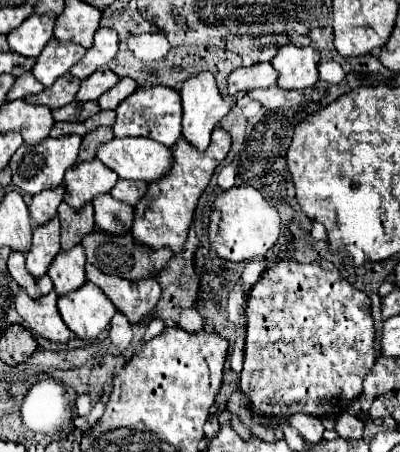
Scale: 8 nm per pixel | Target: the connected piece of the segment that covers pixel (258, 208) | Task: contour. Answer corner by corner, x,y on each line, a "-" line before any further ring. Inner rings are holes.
248,185
234,187
230,191
220,193
214,201
208,237
212,249
218,253
218,257
226,261
248,261
256,255
264,255
278,241
280,231
282,231
280,213
254,187

